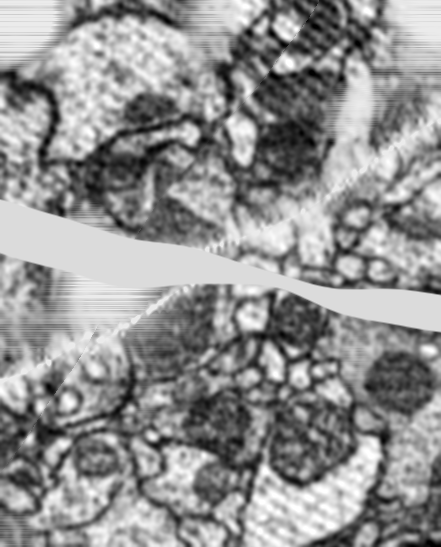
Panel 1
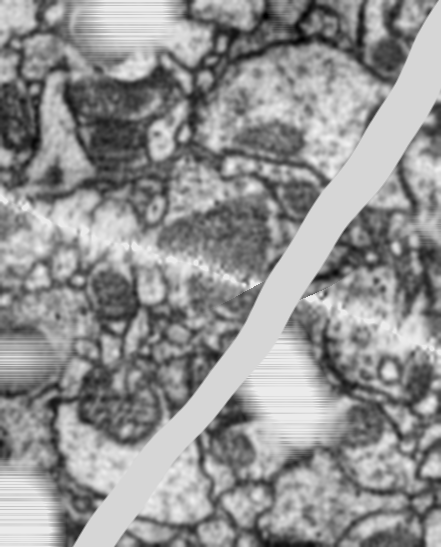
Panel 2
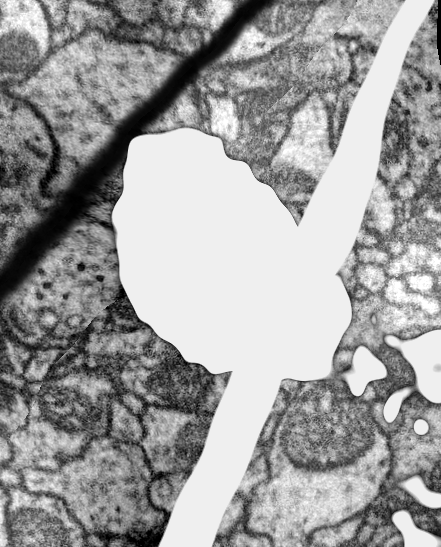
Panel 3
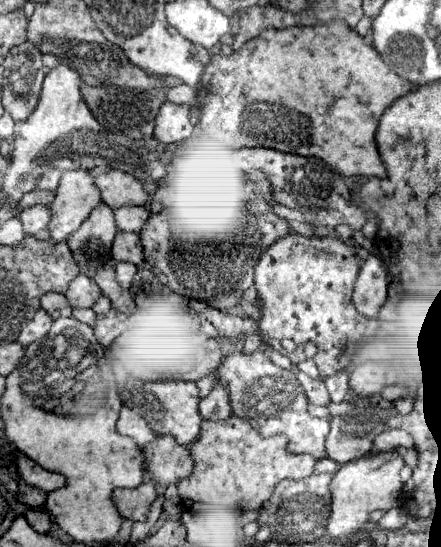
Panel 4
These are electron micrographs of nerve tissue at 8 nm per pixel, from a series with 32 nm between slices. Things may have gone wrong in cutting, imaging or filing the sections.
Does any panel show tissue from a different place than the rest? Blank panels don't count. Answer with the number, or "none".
none

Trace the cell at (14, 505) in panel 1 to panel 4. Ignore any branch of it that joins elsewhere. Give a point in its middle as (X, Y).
(349, 438)

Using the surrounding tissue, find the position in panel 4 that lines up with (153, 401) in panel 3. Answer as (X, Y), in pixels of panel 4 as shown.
(191, 376)

